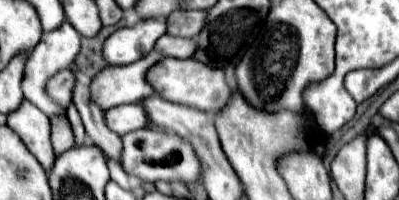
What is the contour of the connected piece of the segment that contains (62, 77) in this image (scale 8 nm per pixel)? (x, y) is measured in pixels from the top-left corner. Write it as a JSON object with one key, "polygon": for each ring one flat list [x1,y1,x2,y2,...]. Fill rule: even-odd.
{"polygon":[[62,69,58,75,52,75,52,79,48,79,48,85,46,85,46,93,54,99,54,103,58,103,64,111,68,109,70,105,70,99,72,99,72,87,74,87,74,79,70,77,72,73]]}

